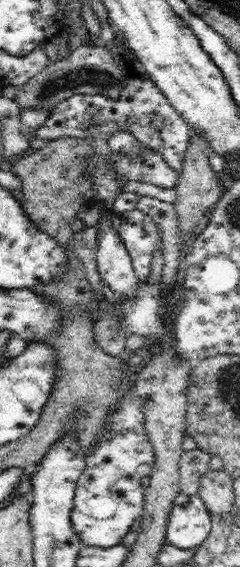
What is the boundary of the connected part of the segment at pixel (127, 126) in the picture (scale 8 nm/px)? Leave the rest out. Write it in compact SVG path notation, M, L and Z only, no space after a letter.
M114 39L112 47L115 62L125 72L126 86L121 89L118 99L98 95L76 94L74 97L61 100L49 110L49 117L39 125L33 134L37 138L53 141L59 138L73 137L87 140L94 145L93 138L108 139L119 130L129 130L143 146L149 146L154 153L159 153L169 167L181 169L185 153L191 143L192 127L175 111L161 90L152 82L142 64L133 57L126 57L123 42Z

